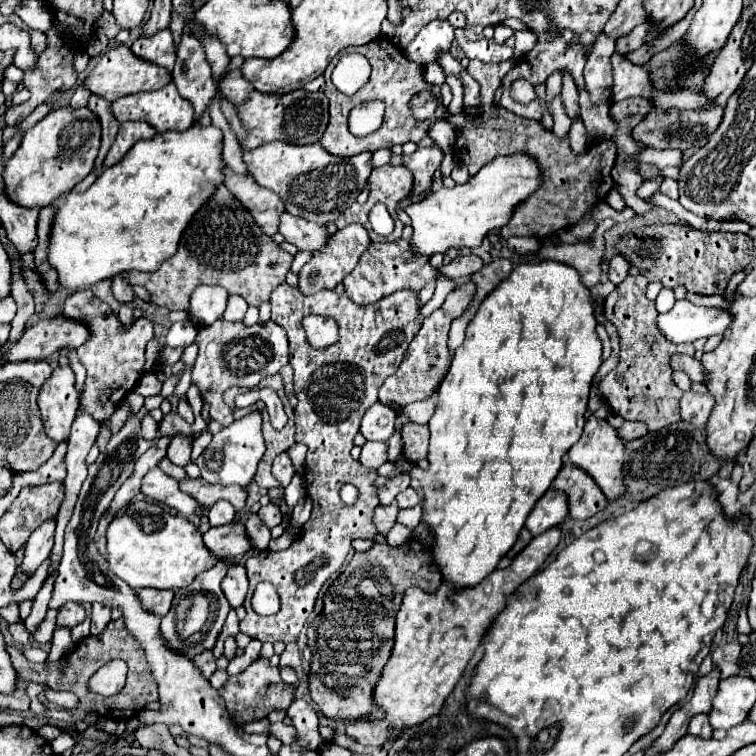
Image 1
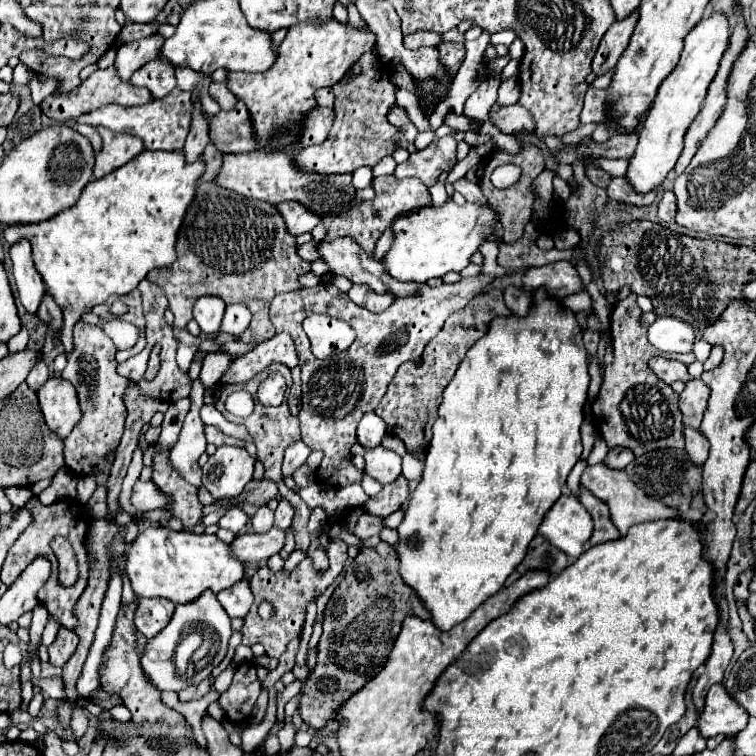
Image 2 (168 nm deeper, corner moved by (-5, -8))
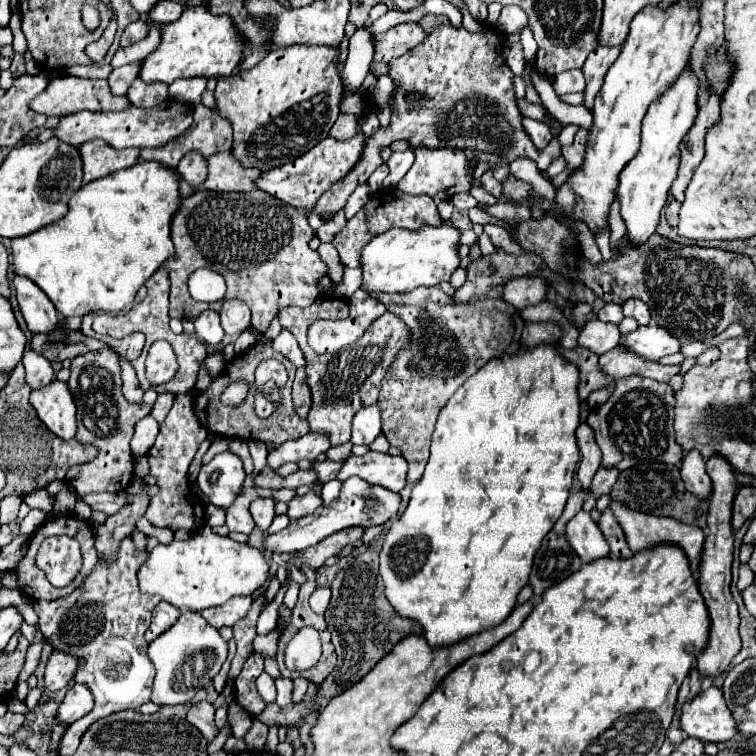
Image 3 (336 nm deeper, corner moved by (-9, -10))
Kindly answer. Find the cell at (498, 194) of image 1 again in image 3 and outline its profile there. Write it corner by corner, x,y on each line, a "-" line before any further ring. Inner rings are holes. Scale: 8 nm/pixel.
449,223
441,227
423,227
421,231
407,231
407,229
391,229
377,237
373,237
361,251
361,271
363,271
363,285
369,295
379,293
403,293
413,291
415,287
433,287
443,281
449,281
451,273
459,267
457,255
457,241
459,231
453,229

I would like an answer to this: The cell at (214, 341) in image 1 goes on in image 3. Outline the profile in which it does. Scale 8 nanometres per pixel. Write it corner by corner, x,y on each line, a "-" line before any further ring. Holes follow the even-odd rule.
283,329
283,331
273,339
273,347
275,347
285,359
289,359
295,367
305,367
303,351
299,349
297,339
291,335
291,331

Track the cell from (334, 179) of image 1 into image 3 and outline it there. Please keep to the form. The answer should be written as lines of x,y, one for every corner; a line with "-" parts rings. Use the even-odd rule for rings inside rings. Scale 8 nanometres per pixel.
219,153
207,157
209,175
203,183
207,191
251,191
255,179
261,175
257,169
245,169
233,155

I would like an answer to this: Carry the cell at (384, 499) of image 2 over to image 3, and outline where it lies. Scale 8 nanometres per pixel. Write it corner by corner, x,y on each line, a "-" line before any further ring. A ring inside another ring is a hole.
351,477
347,481
343,481
341,485
341,493
339,497
331,503
331,505
321,505
315,513
299,519
299,521
291,521
283,531
269,535
265,541
265,551
271,553
295,553
295,551
303,551
307,547
313,547
315,543
323,541
325,537
343,531
347,527
371,527
371,525
383,525
387,523
391,517
397,515
399,511
399,503
401,497
399,493
391,493
389,489
383,489
379,485
371,485
359,477

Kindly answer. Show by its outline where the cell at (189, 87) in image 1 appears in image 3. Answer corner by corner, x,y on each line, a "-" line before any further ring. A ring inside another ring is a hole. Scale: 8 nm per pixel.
187,153
177,165
177,173
197,191
207,177
207,161
199,153

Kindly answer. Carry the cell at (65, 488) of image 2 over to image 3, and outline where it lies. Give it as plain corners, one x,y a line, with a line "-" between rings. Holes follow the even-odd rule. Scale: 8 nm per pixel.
40,489
25,495
23,501
31,509
41,509
45,511
47,515
53,511
54,501
47,495
45,489

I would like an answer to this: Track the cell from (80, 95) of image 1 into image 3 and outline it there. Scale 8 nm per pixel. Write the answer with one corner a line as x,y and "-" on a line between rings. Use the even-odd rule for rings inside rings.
101,139
83,143
77,149
83,159
83,183
95,181
95,179
105,177
119,169
127,169
139,161
139,149
115,151

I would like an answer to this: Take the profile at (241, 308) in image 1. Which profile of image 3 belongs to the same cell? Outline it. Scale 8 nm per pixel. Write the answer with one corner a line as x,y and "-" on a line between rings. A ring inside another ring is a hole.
225,301
221,311
221,325
225,329
227,335
237,335
241,331
245,331
251,323
251,311
243,301

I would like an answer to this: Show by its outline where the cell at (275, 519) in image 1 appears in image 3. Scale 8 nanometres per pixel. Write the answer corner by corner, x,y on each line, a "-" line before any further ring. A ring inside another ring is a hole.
309,491
307,495
295,497
295,499
289,503
289,513
287,513
287,515
289,515
291,521
293,521
293,519
301,519
301,517
313,513
317,507
321,507
321,503
323,503
323,499
321,499
317,493

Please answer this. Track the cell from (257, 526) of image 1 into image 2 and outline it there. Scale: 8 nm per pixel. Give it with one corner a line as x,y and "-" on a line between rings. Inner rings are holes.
263,505
253,517
251,517
251,523
253,523
253,531
255,533
267,533
271,527
273,527
273,511

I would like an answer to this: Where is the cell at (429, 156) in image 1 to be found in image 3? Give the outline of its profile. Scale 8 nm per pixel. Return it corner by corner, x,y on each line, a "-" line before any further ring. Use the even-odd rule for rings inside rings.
419,147
419,149
413,149
413,153
415,153
415,163
407,171
407,175
397,183
399,191
409,195
429,195
429,197
451,199
455,193
471,189
473,167
471,167
471,159
463,151
453,151
449,147
423,151
423,147

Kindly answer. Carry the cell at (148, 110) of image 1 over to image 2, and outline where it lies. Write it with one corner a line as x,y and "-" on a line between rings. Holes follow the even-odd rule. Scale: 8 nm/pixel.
175,87
167,97
163,99
155,99
153,103
147,105
139,105
139,107
123,107
123,105
107,105
101,107
93,113
81,115
77,119
77,123
85,123
85,125
101,125
107,127
115,133
129,133
129,135
137,135
143,139
145,149
149,151
175,151
175,149
183,149
185,137
189,133
189,121
191,121
191,95
187,91
181,91
179,87

